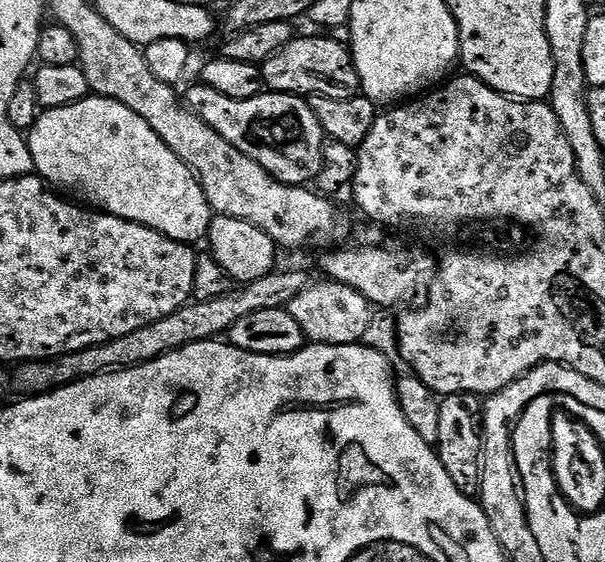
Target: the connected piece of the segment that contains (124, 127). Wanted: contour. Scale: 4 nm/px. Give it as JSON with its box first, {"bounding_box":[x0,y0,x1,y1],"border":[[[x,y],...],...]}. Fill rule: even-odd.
{"bounding_box":[26,97,214,245],"border":[[[89,97],[65,107],[50,107],[37,119],[26,138],[35,174],[53,188],[65,187],[73,191],[81,204],[146,225],[179,243],[196,245],[199,239],[207,240],[214,212],[199,179],[180,160],[178,153],[174,153],[174,149],[170,149],[170,145],[166,145],[166,141],[138,117],[138,113],[134,113],[134,109],[116,99],[103,97]]]}

